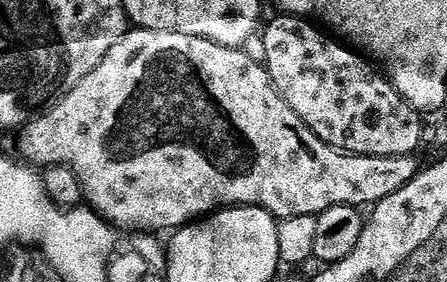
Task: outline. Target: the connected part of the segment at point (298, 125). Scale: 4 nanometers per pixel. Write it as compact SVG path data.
M137 27L125 32L123 38L106 54L106 58L102 58L97 68L90 74L86 74L86 78L78 81L73 88L67 89L47 109L46 114L29 120L25 127L19 129L19 136L21 152L19 155L29 165L61 164L66 166L78 178L83 192L82 200L87 207L117 229L129 228L132 232L144 232L140 234L179 230L184 225L199 221L221 208L237 206L261 208L281 221L299 216L316 218L326 209L343 204L375 206L390 194L402 190L402 186L409 184L422 168L422 164L416 161L415 155L354 156L350 152L342 152L339 148L332 148L326 142L322 142L296 117L294 110L286 106L284 99L277 94L276 87L269 82L268 73L263 67L254 63L240 48L218 46L218 42L210 42L206 38L194 38L190 34Z

